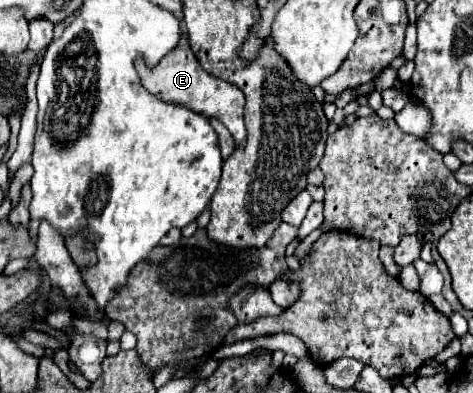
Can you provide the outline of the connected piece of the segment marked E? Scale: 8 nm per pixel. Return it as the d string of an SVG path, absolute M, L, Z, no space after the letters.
M182 37L178 47L172 53L168 53L154 69L148 69L142 61L138 61L136 67L138 67L138 75L140 75L140 81L146 87L146 91L150 91L152 95L156 95L158 99L162 99L166 103L184 105L186 109L192 109L194 113L206 115L208 119L218 119L220 123L226 125L226 129L232 133L232 137L236 139L238 145L246 143L246 139L244 139L246 129L244 129L244 119L242 119L242 109L244 109L242 91L204 71L200 67L200 63L196 61L194 53L190 51L188 37Z

